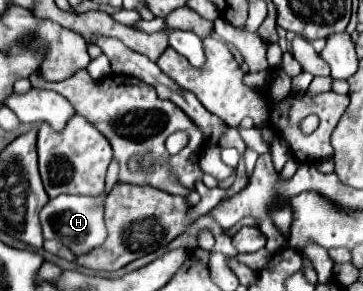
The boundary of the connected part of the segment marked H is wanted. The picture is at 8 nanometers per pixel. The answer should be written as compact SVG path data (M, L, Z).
M111 162L106 175L105 192L99 196L57 196L53 200L49 200L49 204L41 210L41 226L43 226L43 238L45 240L59 240L61 244L65 244L75 256L87 254L95 248L99 248L99 244L105 242L107 238L107 228L105 228L105 218L103 218L103 204L107 194L112 190L117 182L119 165L117 162Z

